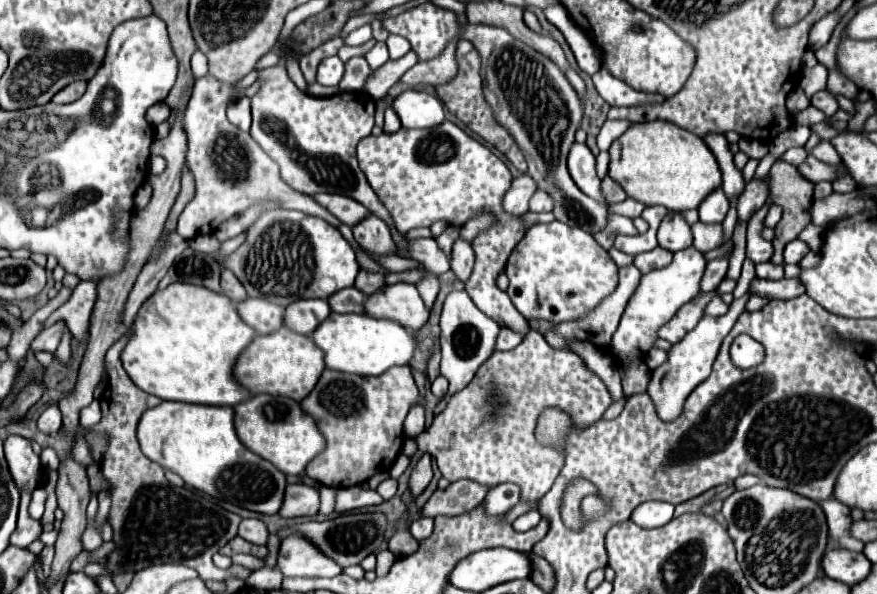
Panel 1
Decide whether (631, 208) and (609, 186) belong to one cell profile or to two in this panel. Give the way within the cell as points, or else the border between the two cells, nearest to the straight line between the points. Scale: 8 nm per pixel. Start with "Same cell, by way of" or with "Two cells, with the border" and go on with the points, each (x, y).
Two cells, with the border (610, 205), (625, 201), (628, 197)

